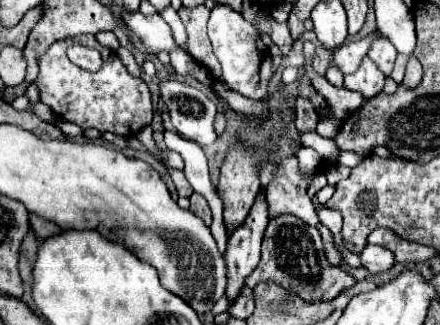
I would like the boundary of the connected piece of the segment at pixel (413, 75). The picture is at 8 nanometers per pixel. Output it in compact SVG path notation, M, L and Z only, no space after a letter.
M410 57L408 67L406 67L406 77L402 81L404 87L416 87L422 81L422 65L416 57Z

